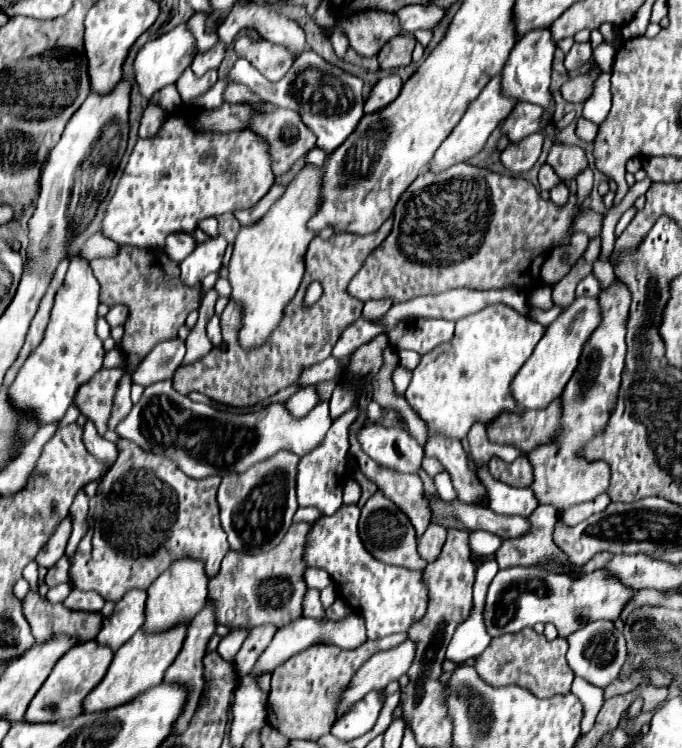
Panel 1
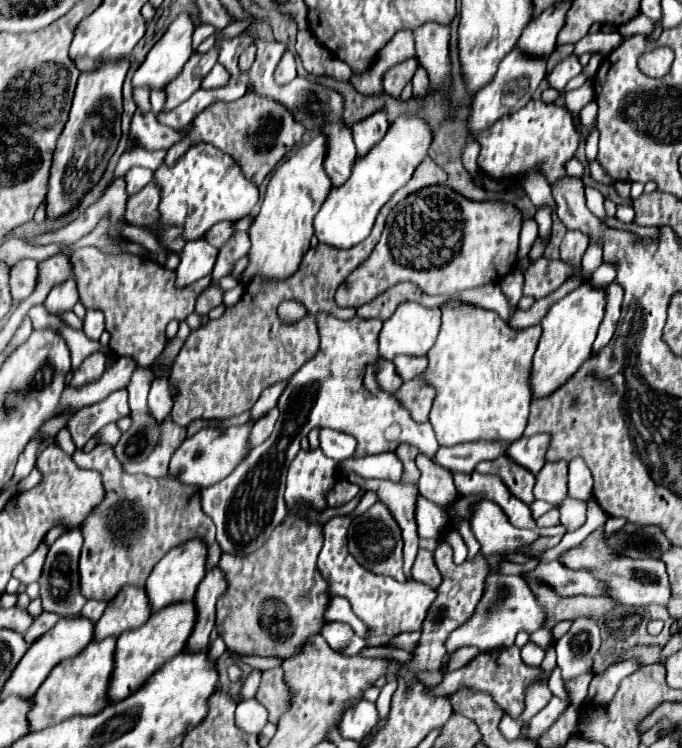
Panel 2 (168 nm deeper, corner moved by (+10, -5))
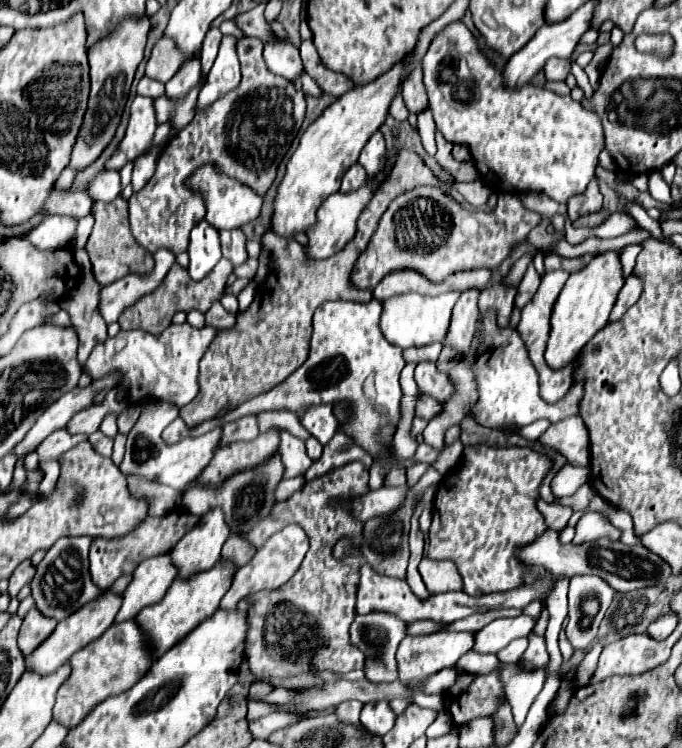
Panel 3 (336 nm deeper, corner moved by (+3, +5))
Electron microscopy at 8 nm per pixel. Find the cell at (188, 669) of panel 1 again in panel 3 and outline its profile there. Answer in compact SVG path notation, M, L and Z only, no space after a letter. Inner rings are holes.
M231 535L225 541L223 551L221 551L221 559L233 563L237 569L241 569L243 565L247 565L253 555L255 555L255 549L241 535Z

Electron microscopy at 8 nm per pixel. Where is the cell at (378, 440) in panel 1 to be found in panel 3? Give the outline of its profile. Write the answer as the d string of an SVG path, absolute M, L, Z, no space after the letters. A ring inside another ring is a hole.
M319 405L317 409L309 409L309 413L305 413L301 423L323 445L337 433L337 417L333 415L333 407L331 405Z

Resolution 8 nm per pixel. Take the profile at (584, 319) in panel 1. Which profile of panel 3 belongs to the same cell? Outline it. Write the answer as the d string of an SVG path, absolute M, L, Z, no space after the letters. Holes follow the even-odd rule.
M607 251L597 255L585 269L573 273L565 287L559 293L559 299L553 305L551 313L551 333L545 349L545 361L551 369L563 369L579 355L581 347L591 341L591 337L607 325L611 307L617 299L617 293L623 287L623 273L617 251Z

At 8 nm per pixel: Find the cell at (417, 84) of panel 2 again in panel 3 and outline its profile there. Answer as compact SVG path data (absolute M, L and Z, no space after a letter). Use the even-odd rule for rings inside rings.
M425 109L421 111L421 115L417 117L417 127L419 127L419 133L421 133L421 141L423 141L423 147L429 155L435 155L435 121L433 121L433 115L431 115L431 109Z

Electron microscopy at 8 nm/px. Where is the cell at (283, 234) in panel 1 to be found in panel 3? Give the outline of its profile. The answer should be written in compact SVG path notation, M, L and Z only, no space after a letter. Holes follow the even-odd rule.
M399 61L393 69L373 79L369 85L359 85L341 95L333 105L329 105L323 115L313 121L303 133L299 147L287 161L285 177L277 187L271 215L271 231L285 239L295 239L297 233L307 233L309 227L317 223L317 207L331 195L339 191L341 173L349 169L359 157L365 141L375 133L387 117L389 103L397 95L401 71L405 61Z

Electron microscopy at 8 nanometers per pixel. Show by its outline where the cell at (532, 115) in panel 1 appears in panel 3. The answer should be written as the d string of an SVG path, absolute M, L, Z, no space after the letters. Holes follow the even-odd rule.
M453 21L435 35L427 55L423 57L423 81L437 129L447 141L469 145L475 167L483 175L481 181L489 189L509 193L539 191L557 203L567 203L571 195L583 193L593 179L597 157L603 149L603 129L599 117L593 111L585 111L581 103L573 101L569 95L561 97L545 87L525 85L521 89L503 89L501 71L497 71L495 65L479 51L475 37L463 21ZM459 85L467 85L467 99L457 99Z

